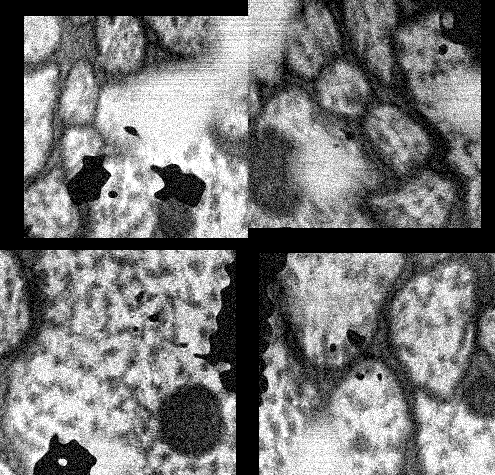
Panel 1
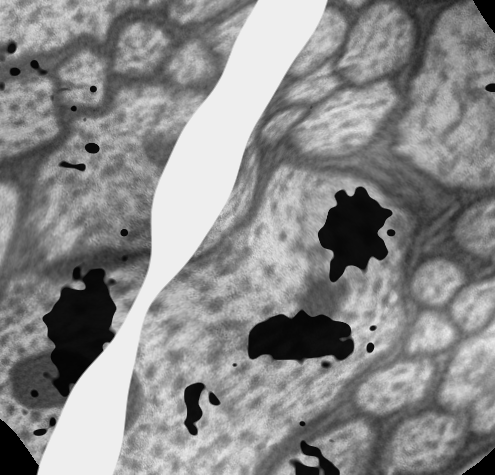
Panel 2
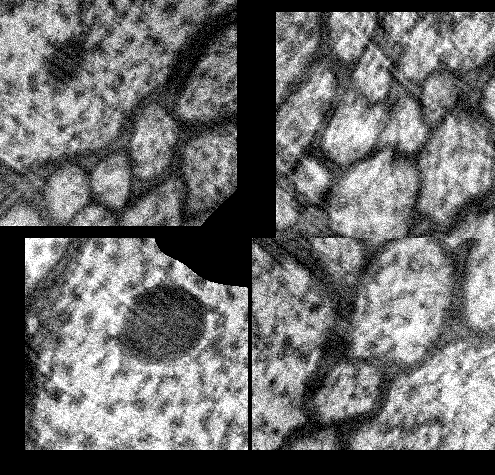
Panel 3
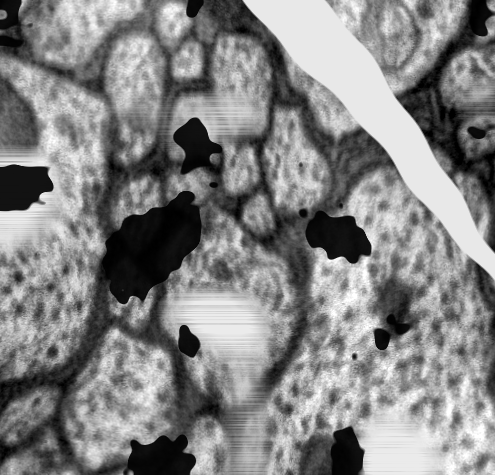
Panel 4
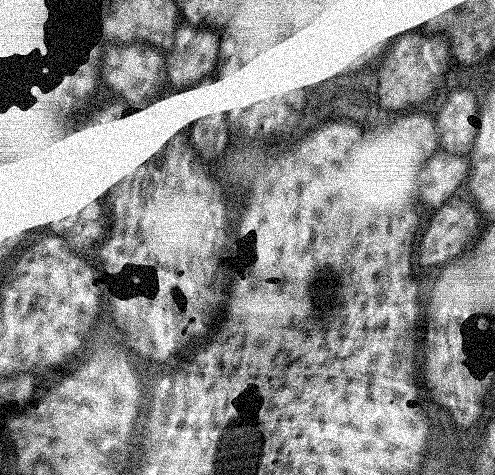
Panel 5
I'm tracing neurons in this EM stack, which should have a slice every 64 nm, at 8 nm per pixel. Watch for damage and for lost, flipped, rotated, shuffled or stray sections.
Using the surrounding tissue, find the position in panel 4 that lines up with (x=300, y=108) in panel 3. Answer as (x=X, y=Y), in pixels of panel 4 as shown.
(x=131, y=115)

